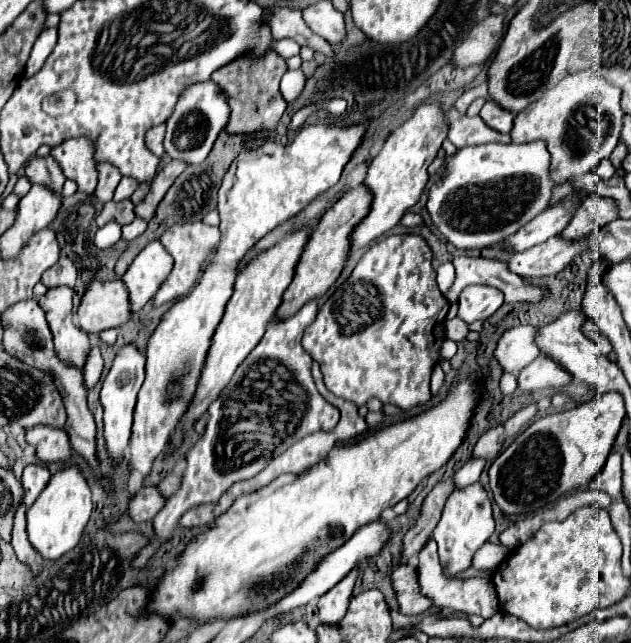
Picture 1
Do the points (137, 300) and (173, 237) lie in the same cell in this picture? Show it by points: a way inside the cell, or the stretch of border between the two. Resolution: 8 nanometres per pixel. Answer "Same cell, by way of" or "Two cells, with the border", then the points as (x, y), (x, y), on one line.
Two cells, with the border (149, 305), (173, 268), (173, 258), (159, 239)

